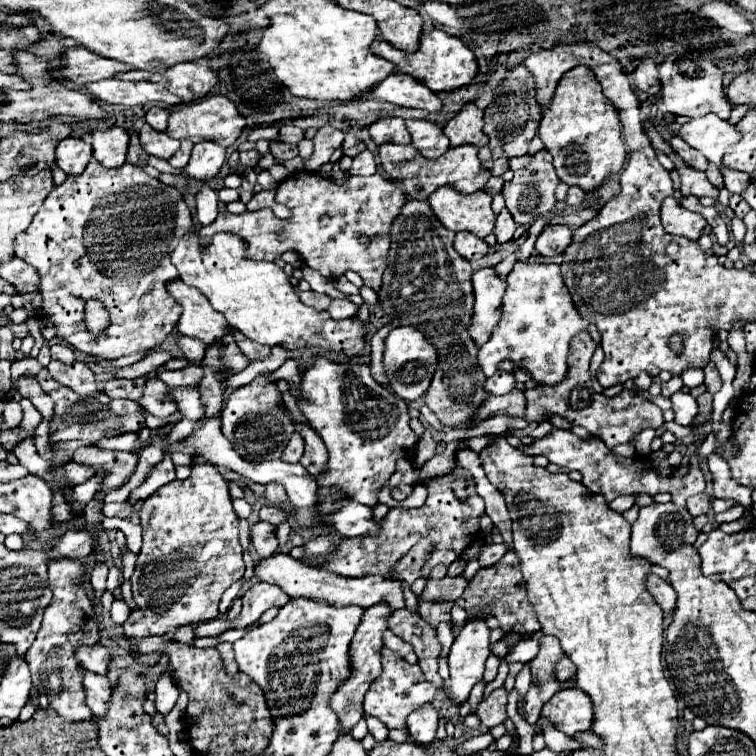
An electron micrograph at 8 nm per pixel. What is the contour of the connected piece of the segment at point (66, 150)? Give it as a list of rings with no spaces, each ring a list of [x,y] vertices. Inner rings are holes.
[[[65,138],[57,146],[57,166],[65,174],[81,174],[93,156],[91,144],[81,138]]]

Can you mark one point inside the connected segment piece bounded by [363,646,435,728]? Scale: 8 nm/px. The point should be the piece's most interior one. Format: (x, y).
(401, 688)

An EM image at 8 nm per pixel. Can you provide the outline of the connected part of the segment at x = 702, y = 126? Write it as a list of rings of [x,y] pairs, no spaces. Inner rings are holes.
[[[715,114],[689,120],[673,134],[683,138],[691,148],[703,152],[703,156],[717,166],[721,164],[725,150],[737,144],[737,138],[741,138],[741,132],[737,132],[733,124],[721,120]]]

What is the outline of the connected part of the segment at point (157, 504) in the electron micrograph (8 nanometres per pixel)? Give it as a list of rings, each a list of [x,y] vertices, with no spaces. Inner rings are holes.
[[[193,466],[187,480],[173,480],[161,486],[155,494],[143,500],[139,510],[143,528],[143,548],[137,556],[137,566],[131,576],[133,584],[133,610],[123,632],[127,638],[161,636],[163,640],[177,640],[175,630],[189,624],[209,622],[219,616],[221,596],[233,582],[243,578],[245,562],[243,548],[239,544],[239,518],[233,510],[227,480],[213,466]]]

